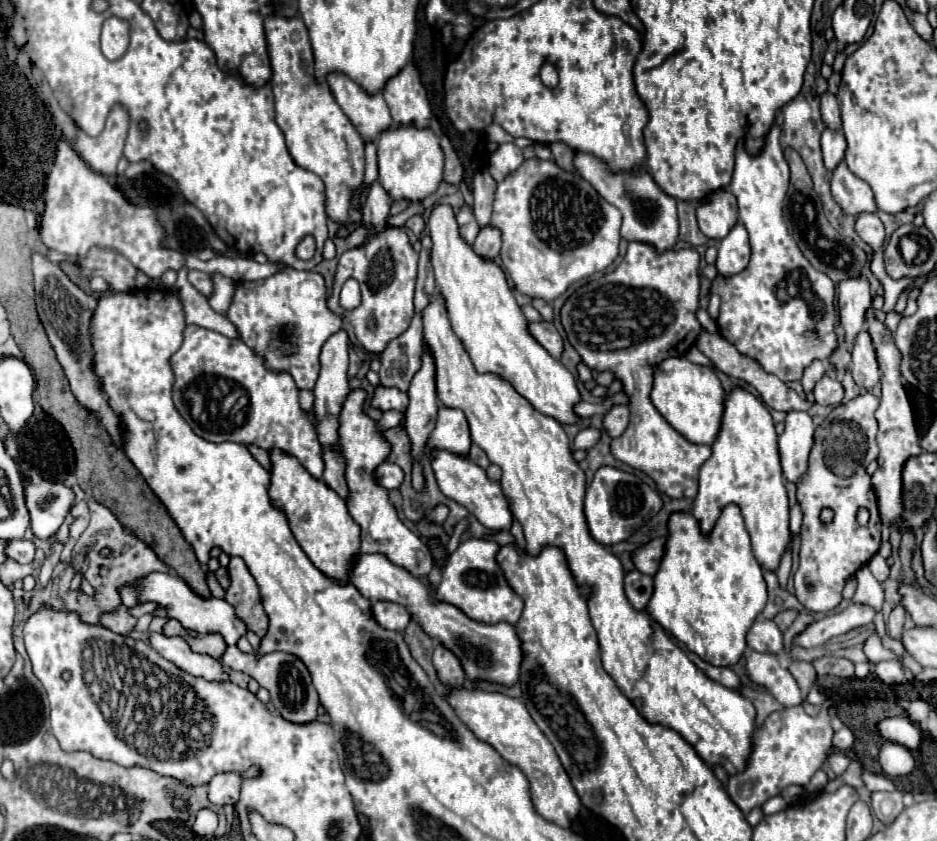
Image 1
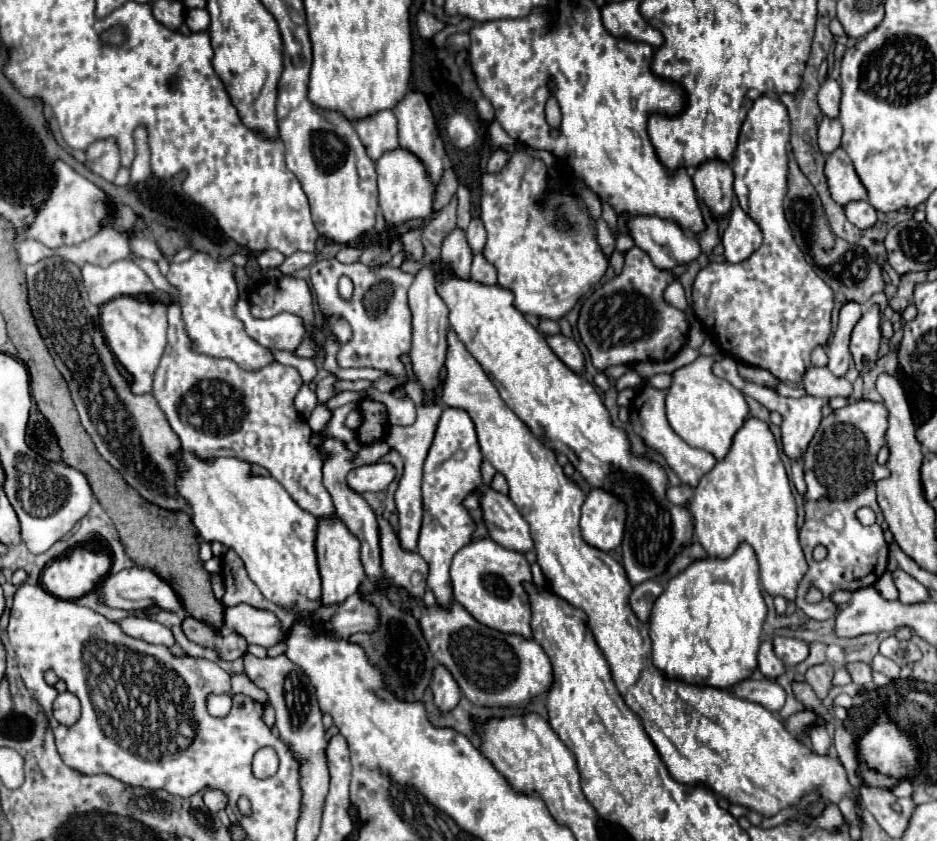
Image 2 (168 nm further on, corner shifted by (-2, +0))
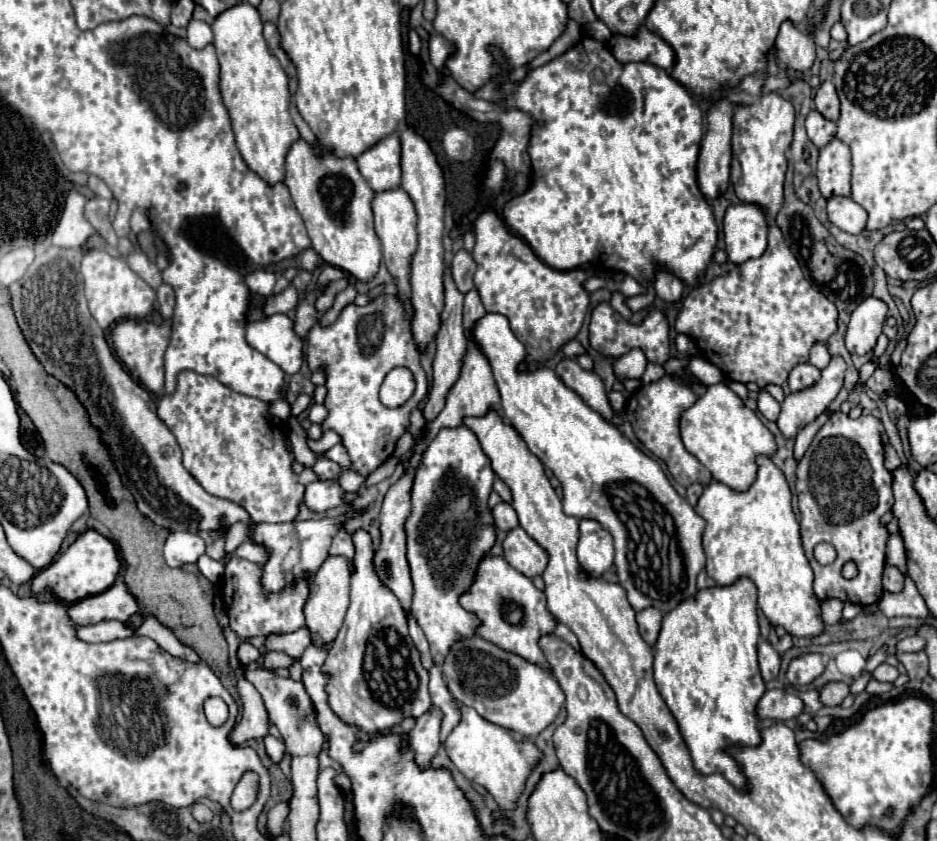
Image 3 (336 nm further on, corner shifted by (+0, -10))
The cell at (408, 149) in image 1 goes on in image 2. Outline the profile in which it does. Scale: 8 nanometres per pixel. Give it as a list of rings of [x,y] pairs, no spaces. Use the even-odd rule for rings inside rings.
[[[397,148],[395,152],[387,152],[377,160],[377,190],[379,190],[379,208],[383,212],[387,228],[401,226],[407,220],[423,220],[431,216],[431,184],[427,184],[427,172],[423,172],[423,164],[411,156],[411,152],[403,152]]]

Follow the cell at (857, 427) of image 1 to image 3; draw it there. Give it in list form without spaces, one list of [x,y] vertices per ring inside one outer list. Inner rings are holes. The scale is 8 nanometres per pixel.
[[[835,412],[815,434],[803,460],[797,464],[801,542],[815,572],[813,592],[821,602],[839,598],[843,602],[869,606],[879,602],[883,594],[881,574],[889,534],[879,524],[879,518],[893,506],[891,472],[883,466],[883,432],[881,420],[871,414],[861,414],[857,420],[851,420],[843,412]],[[819,542],[835,546],[837,560],[833,564],[819,566],[813,560],[813,548]],[[847,562],[857,564],[857,576],[851,580],[841,574]]]

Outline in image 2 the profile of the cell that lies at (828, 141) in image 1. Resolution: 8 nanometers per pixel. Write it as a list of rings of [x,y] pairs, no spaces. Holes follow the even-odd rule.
[[[823,116],[819,124],[819,148],[823,154],[831,154],[841,144],[841,124],[837,118]]]

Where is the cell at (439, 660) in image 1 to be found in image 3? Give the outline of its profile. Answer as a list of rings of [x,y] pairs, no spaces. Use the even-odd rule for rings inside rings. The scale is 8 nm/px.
[[[431,708],[423,716],[415,720],[413,732],[411,732],[411,746],[415,752],[415,760],[421,768],[427,768],[439,748],[439,730],[443,722],[441,708]]]

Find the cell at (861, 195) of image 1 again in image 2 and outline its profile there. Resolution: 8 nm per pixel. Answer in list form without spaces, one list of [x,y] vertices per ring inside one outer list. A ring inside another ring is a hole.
[[[841,146],[827,156],[825,176],[827,176],[831,198],[837,204],[845,206],[853,200],[865,200],[867,198],[867,190],[863,188],[857,172],[851,164],[851,158],[847,156],[847,152]]]

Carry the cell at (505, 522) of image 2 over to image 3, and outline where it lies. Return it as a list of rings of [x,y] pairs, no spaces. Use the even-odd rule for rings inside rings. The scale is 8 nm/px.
[[[519,526],[507,532],[507,538],[503,540],[503,558],[529,578],[541,574],[547,566],[545,550]]]

